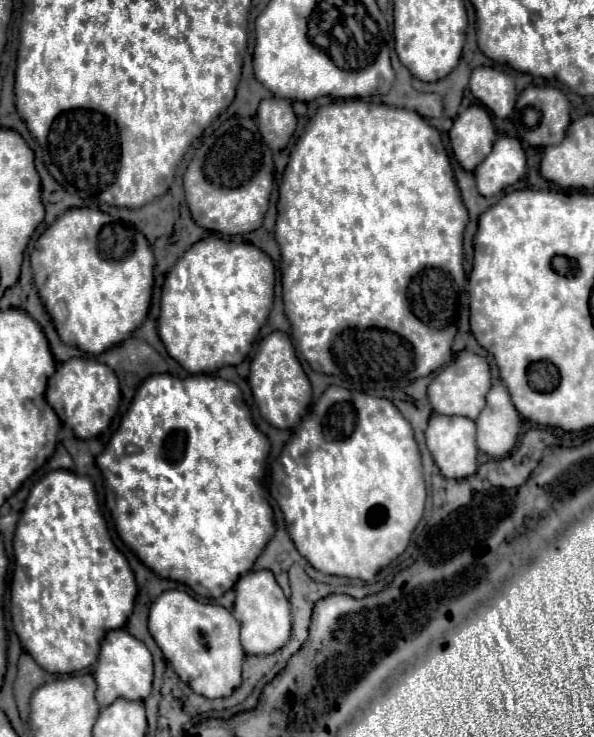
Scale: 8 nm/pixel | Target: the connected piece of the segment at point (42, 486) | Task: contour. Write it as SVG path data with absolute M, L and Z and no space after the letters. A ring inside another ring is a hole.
M51 471L33 489L17 521L15 571L11 581L11 619L25 651L49 673L81 671L97 661L99 641L111 629L121 629L133 611L137 593L127 559L115 549L101 515L97 493L89 477L71 471Z

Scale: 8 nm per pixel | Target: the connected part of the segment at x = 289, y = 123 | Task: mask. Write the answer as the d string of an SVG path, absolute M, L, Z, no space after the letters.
M277 97L261 101L255 121L271 151L281 151L289 143L297 127L291 101L277 99Z

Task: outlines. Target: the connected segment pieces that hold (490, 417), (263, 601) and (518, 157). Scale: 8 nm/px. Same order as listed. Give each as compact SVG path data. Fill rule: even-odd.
M503 383L491 387L487 405L475 419L477 425L477 447L493 459L507 457L517 443L519 435L519 413L511 403L509 391Z
M269 569L249 571L235 585L235 603L233 617L241 623L241 645L245 653L251 655L269 655L281 649L291 633L291 607L275 579L275 573Z
M499 137L489 157L475 169L477 189L483 197L493 197L505 187L515 185L525 175L525 153L519 139Z

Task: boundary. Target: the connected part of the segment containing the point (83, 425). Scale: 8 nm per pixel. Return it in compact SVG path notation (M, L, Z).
M75 357L61 363L55 375L49 379L47 403L55 409L59 419L79 435L79 439L91 439L107 429L117 403L119 403L119 381L117 375L99 361Z

